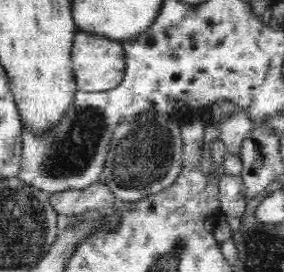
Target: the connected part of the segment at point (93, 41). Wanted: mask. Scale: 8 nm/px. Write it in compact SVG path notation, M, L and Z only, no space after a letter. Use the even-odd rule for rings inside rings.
M79 31L73 38L71 65L77 90L106 92L122 82L125 75L125 54L120 41Z

